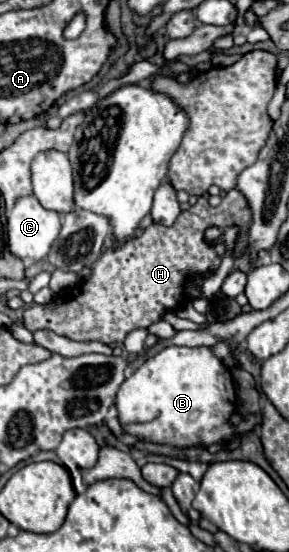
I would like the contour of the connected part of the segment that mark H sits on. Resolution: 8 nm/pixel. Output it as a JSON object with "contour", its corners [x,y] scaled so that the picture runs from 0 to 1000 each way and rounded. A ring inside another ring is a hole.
{"contour":[[[796,342],[754,375],[727,375],[713,357],[685,357],[685,368],[651,382],[630,382],[602,408],[567,411],[526,404],[491,418],[484,429],[450,429],[436,440],[367,451],[353,466],[318,484],[318,498],[235,527],[235,534],[194,538],[166,553],[111,553],[83,560],[83,589],[97,600],[166,596],[194,607],[256,618],[353,618],[367,625],[422,621],[436,603],[457,596],[512,596],[526,585],[554,582],[574,563],[609,563],[623,549],[644,549],[637,520],[651,505],[699,498],[727,502],[768,476],[782,462],[775,437],[740,444],[713,440],[713,415],[754,411],[830,411],[810,440],[810,466],[830,466],[858,451],[858,418],[872,408],[865,371],[837,346]]]}

